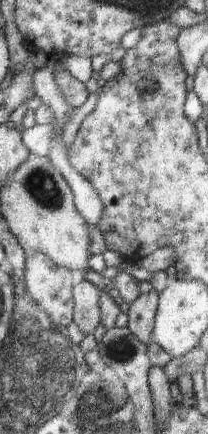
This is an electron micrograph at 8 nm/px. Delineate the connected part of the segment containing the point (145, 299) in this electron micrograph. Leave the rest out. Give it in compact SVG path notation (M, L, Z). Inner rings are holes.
M156 290L140 294L135 301L129 305L130 307L127 312L127 328L146 345L152 341L158 300L159 293Z

